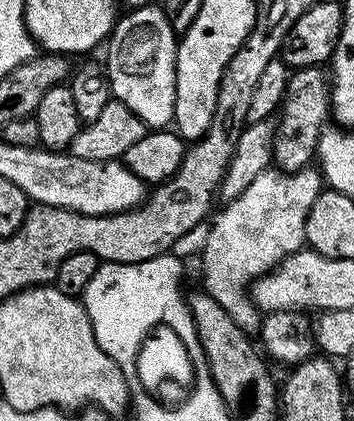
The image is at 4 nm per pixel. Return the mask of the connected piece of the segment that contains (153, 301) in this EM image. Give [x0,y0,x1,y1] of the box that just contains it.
[82,254,198,378]

